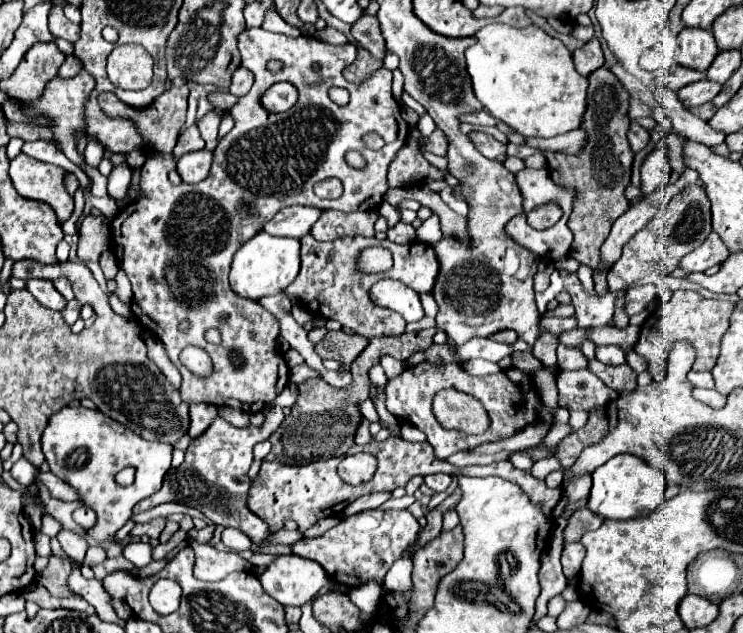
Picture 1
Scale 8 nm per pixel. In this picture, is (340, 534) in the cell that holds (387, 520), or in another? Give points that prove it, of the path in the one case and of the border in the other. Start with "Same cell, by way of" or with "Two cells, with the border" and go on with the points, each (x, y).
Same cell, by way of (382, 528), (348, 539)

